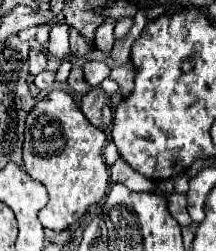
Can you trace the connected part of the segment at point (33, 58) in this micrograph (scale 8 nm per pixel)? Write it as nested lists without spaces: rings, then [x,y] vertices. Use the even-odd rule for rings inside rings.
[[[32,49],[30,51],[30,75],[38,75],[46,69],[46,57],[42,51]]]

